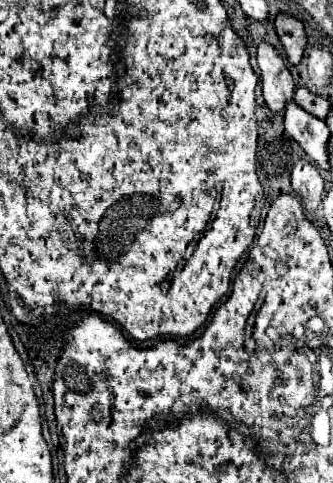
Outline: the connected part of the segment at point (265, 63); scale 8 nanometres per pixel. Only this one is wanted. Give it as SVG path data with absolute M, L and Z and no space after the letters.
M265 41L257 47L257 63L261 69L261 87L267 107L271 111L283 111L285 103L289 103L295 93L293 75L287 71L285 61L277 51Z

